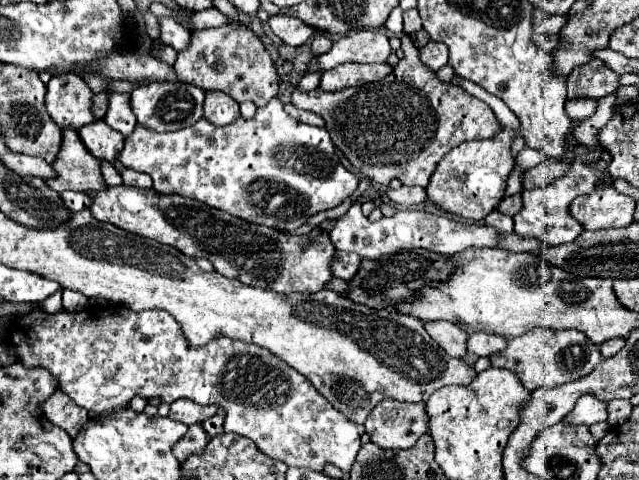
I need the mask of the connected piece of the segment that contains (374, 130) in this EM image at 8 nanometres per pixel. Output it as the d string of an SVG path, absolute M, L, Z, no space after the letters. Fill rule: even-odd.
M403 33L401 43L405 57L397 63L395 71L389 77L361 87L347 87L339 91L323 91L321 87L313 91L295 89L291 95L291 103L297 109L305 109L321 115L325 119L325 129L329 131L335 147L341 149L343 155L351 161L351 165L357 171L361 171L365 177L381 185L389 185L391 179L399 179L403 185L427 187L433 169L453 147L457 147L463 141L491 139L503 131L503 125L497 121L489 105L471 97L459 85L441 83L435 77L435 73L421 63L419 49L413 45L409 35Z

